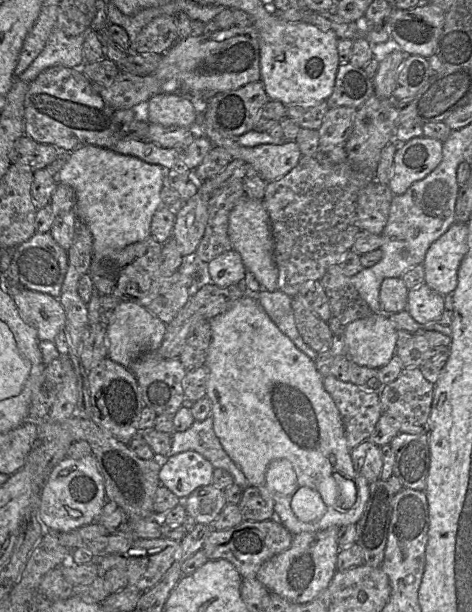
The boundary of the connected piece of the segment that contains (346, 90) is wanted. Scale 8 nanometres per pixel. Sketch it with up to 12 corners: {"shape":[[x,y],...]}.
{"shape":[[339,64],[329,108],[360,107],[374,93],[362,67]]}

